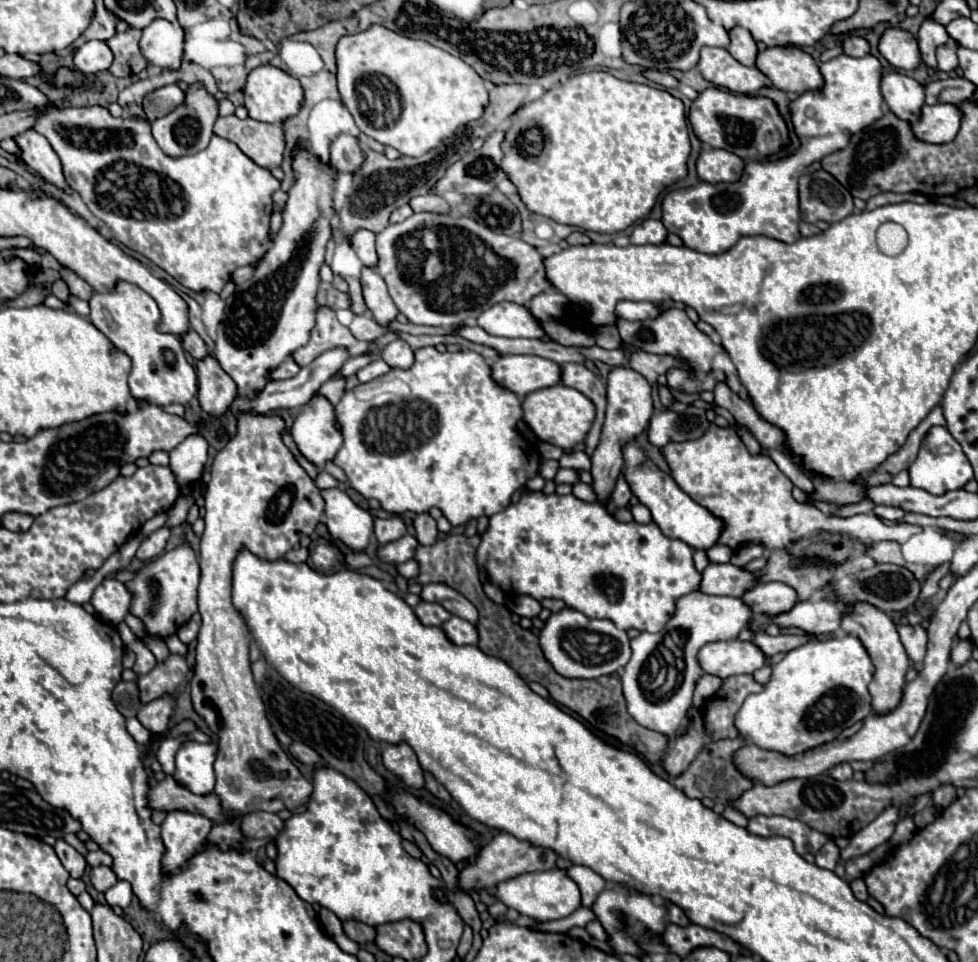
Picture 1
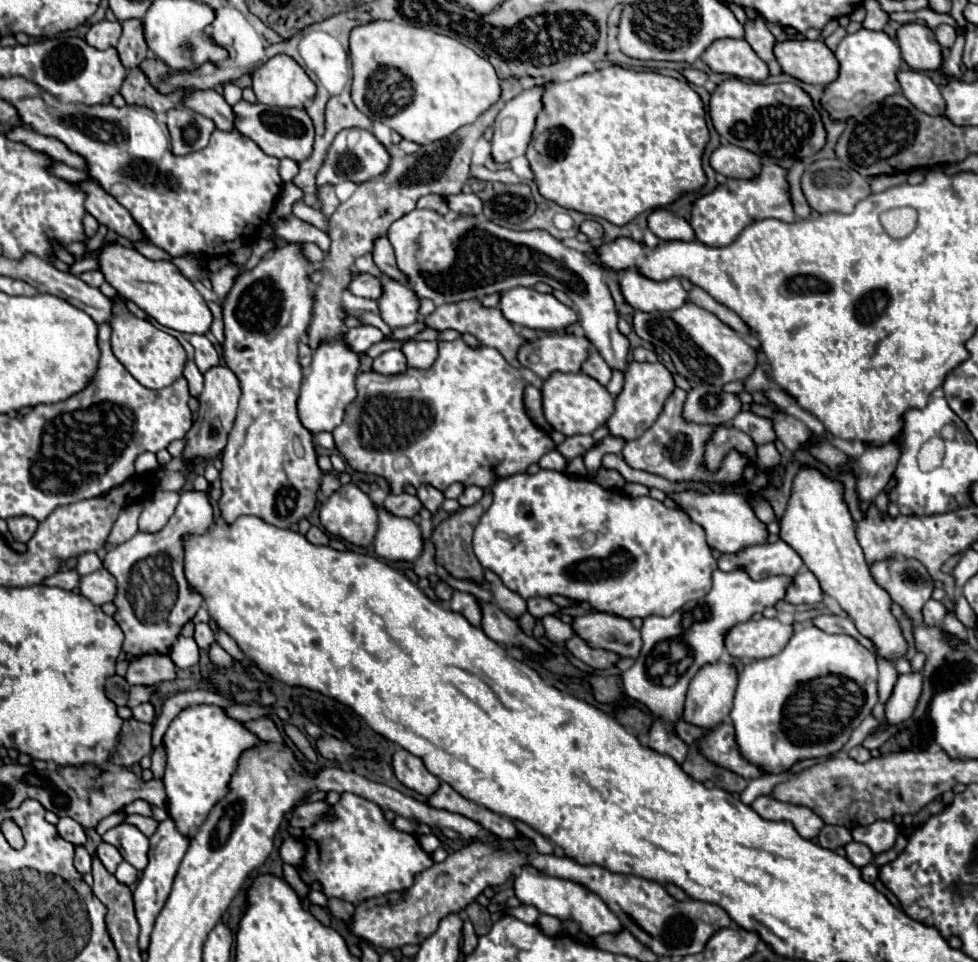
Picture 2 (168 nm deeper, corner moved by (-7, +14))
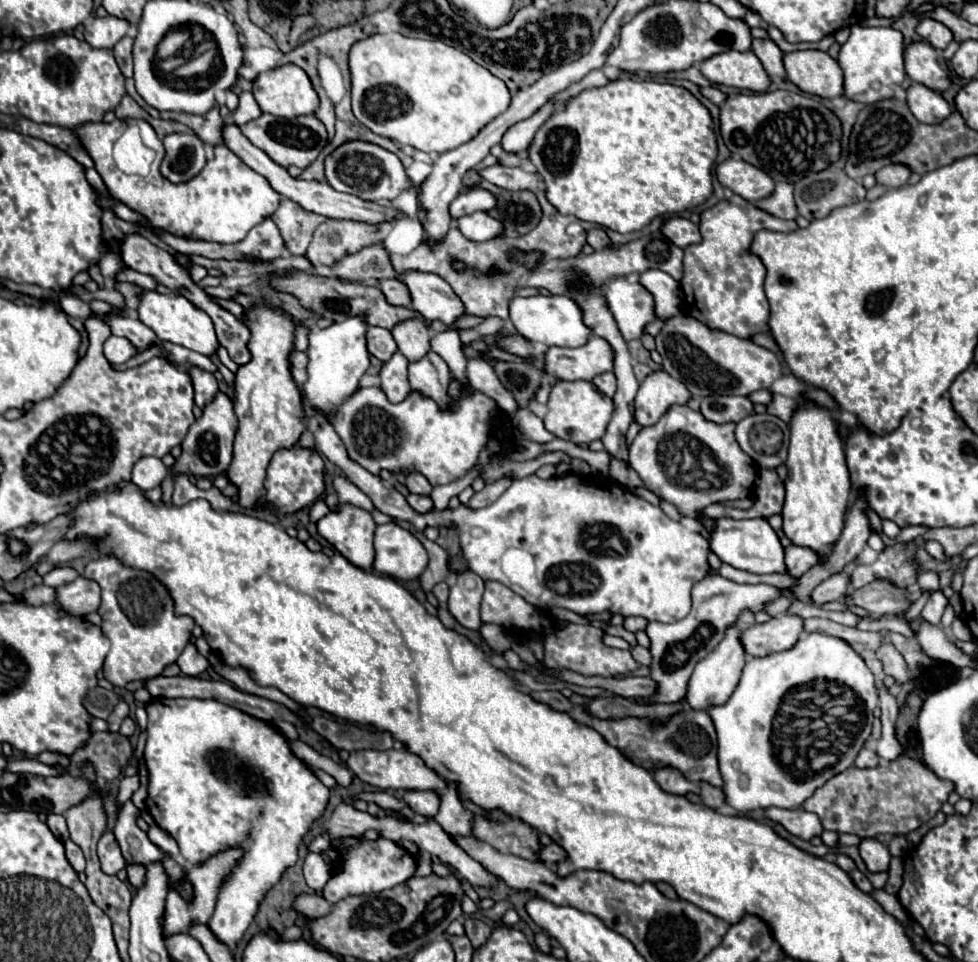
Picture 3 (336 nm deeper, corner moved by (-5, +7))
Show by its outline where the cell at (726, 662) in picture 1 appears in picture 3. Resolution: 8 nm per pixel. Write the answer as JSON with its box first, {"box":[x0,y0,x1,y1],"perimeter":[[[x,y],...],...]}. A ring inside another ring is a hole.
{"box":[741,614,803,656],"perimeter":[[[781,614],[765,624],[753,624],[743,630],[741,642],[749,656],[767,656],[789,650],[797,644],[803,632],[803,618],[795,614]]]}

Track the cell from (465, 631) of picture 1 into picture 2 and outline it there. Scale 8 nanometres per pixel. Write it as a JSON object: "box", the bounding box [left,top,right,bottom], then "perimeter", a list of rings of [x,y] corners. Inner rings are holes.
{"box":[451,591,481,627],"perimeter":[[[455,591],[451,597],[451,609],[455,613],[461,613],[473,627],[481,627],[481,609],[473,595]]]}

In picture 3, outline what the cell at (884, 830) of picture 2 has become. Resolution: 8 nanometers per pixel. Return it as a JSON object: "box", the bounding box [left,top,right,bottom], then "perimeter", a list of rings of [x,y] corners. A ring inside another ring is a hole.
{"box":[859,838,891,872],"perimeter":[[[865,838],[859,844],[859,852],[861,852],[861,858],[867,864],[869,872],[887,872],[889,860],[891,860],[887,846],[883,846],[881,842],[877,842],[873,838]]]}

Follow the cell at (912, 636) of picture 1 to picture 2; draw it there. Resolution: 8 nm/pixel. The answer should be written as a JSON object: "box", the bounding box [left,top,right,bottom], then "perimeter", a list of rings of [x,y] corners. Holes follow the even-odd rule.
{"box":[923,599,947,627],"perimeter":[[[929,599],[925,605],[923,605],[923,623],[927,625],[927,627],[931,627],[931,625],[937,625],[939,623],[939,619],[943,619],[945,615],[947,615],[947,609],[945,609],[945,605],[941,603],[941,601],[935,601],[935,599]]]}

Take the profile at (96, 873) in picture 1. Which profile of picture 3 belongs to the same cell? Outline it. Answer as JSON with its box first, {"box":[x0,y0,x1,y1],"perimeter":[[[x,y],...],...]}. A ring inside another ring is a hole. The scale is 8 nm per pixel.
{"box":[97,832,127,874],"perimeter":[[[105,832],[101,836],[97,852],[99,852],[99,860],[101,860],[101,870],[105,874],[117,874],[127,864],[123,854],[121,854],[121,848],[119,848],[115,836],[113,836],[113,832]]]}

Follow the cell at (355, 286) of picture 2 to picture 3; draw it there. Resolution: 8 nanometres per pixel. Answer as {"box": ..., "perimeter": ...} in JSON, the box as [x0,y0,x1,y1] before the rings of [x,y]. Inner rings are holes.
{"box":[381,278,411,308],"perimeter":[[[393,278],[393,280],[381,280],[381,290],[387,296],[387,300],[391,300],[391,304],[399,304],[399,306],[411,308],[409,288],[401,280],[397,280],[397,278]]]}

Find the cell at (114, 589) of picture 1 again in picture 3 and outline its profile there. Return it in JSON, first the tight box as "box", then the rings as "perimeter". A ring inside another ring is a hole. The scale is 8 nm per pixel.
{"box":[55,576,101,616],"perimeter":[[[77,576],[73,582],[55,588],[55,602],[59,606],[57,616],[87,616],[99,608],[99,600],[101,600],[99,586],[91,580],[83,580],[83,576]]]}

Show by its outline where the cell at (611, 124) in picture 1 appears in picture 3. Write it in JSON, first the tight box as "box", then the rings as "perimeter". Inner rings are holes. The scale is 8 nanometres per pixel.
{"box":[529,78,717,232],"perimeter":[[[629,78],[613,80],[611,84],[607,84],[603,88],[583,90],[581,94],[571,98],[567,102],[565,110],[555,112],[539,128],[539,132],[535,134],[535,138],[529,146],[529,160],[537,166],[537,172],[543,176],[543,180],[547,184],[547,200],[551,200],[551,204],[561,214],[571,214],[571,216],[577,216],[579,220],[595,222],[595,224],[601,224],[601,226],[617,230],[617,232],[637,232],[657,216],[683,212],[683,210],[689,210],[689,208],[695,208],[695,206],[703,204],[713,192],[711,170],[713,170],[715,158],[717,158],[717,138],[715,138],[715,130],[713,130],[713,118],[711,118],[709,110],[689,90],[685,90],[681,86],[673,86],[673,84],[659,84],[659,82],[647,82],[647,80],[629,80]]]}

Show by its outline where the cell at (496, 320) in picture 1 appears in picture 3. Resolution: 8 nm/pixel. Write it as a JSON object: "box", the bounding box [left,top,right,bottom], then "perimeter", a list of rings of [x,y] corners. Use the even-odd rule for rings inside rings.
{"box":[509,294,593,348],"perimeter":[[[541,294],[529,296],[529,298],[515,296],[509,304],[509,312],[517,332],[521,336],[527,336],[527,340],[531,342],[543,342],[547,346],[577,348],[577,346],[583,346],[593,336],[593,330],[583,322],[583,312],[579,304],[571,296],[541,296]]]}

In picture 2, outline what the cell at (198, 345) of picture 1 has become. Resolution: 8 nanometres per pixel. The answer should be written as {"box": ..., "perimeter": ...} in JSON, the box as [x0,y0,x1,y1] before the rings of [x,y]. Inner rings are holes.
{"box":[189,335,219,373],"perimeter":[[[189,335],[191,345],[195,347],[195,363],[201,373],[205,373],[209,367],[219,365],[219,351],[217,347],[207,339],[207,335]]]}

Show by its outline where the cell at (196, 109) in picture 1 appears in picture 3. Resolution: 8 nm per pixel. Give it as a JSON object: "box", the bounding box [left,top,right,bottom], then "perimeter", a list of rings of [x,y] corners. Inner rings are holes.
{"box":[159,134,205,184],"perimeter":[[[169,134],[163,140],[165,158],[159,166],[161,176],[173,184],[195,178],[205,166],[203,142],[195,134]]]}

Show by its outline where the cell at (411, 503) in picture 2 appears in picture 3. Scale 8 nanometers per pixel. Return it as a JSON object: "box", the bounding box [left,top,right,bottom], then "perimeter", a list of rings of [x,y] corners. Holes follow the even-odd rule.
{"box":[407,494,433,512],"perimeter":[[[409,494],[407,496],[411,508],[415,508],[417,512],[429,512],[433,508],[433,500],[431,496],[419,496],[419,494]]]}

